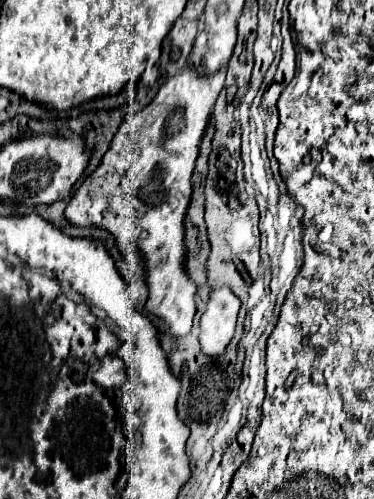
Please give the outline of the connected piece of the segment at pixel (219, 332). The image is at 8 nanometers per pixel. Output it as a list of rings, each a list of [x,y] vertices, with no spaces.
[[[220,287],[210,293],[208,307],[200,319],[200,333],[206,333],[208,355],[222,355],[234,337],[240,299],[228,289]]]

